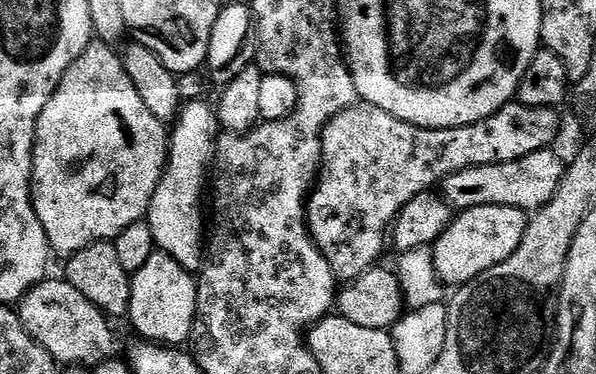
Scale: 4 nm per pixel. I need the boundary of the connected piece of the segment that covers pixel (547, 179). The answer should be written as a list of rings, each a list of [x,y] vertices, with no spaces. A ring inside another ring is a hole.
[[[545,149],[530,153],[518,161],[491,163],[481,167],[467,167],[449,175],[442,184],[442,195],[453,208],[469,211],[482,205],[506,205],[536,213],[547,206],[560,187],[566,170],[565,160],[555,155],[555,150]]]

